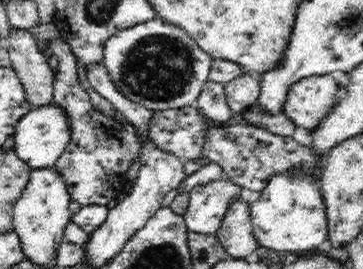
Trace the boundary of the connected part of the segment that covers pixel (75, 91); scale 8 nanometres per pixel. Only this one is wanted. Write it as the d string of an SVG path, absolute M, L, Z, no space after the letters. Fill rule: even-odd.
M57 38L51 42L49 48L59 60L57 74L54 75L53 104L67 111L69 129L71 129L71 140L54 168L58 170L60 176L64 177L67 191L73 202L79 202L82 206L109 205L109 202L117 196L119 188L125 184L129 166L139 160L140 150L144 144L140 142L132 124L126 122L123 125L95 110L87 90L78 82L78 59L73 55L65 40Z

